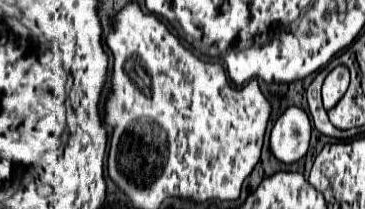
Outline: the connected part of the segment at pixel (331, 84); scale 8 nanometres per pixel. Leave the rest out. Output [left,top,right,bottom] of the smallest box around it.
[323,65,349,111]

